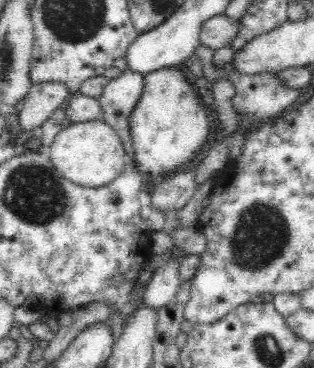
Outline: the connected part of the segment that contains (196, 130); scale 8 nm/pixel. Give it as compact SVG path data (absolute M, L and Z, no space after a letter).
M176 66L161 67L143 74L144 84L140 101L130 113L128 126L135 152L136 168L140 175L170 175L178 167L190 165L206 144L209 121L200 94L192 87L183 70Z

